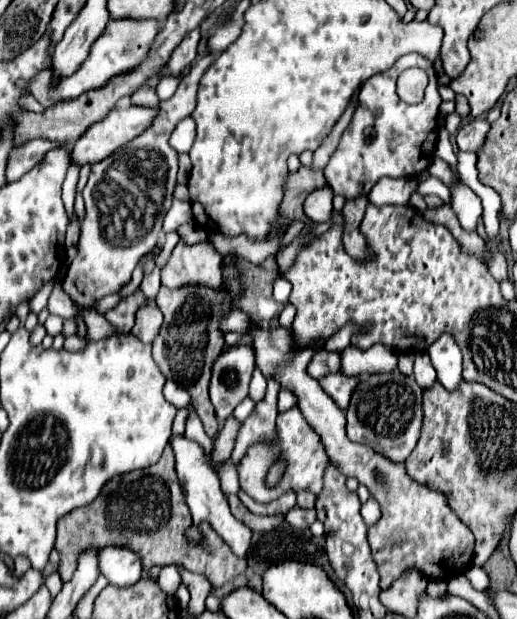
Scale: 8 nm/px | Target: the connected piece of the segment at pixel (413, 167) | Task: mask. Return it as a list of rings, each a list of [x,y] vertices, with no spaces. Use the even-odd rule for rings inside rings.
[[[408,53],[400,57],[390,69],[370,77],[360,89],[356,111],[346,133],[340,139],[338,149],[324,167],[324,177],[332,191],[346,199],[354,199],[360,195],[368,195],[374,183],[382,177],[418,177],[434,159],[432,151],[438,139],[440,101],[442,99],[438,93],[438,79],[434,67],[426,63],[426,59],[422,59],[420,55]],[[408,67],[424,69],[430,79],[426,95],[418,105],[408,105],[396,95],[396,79]]]

